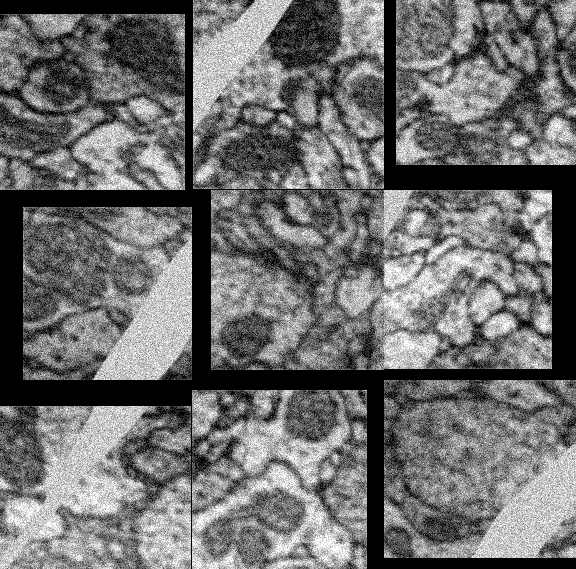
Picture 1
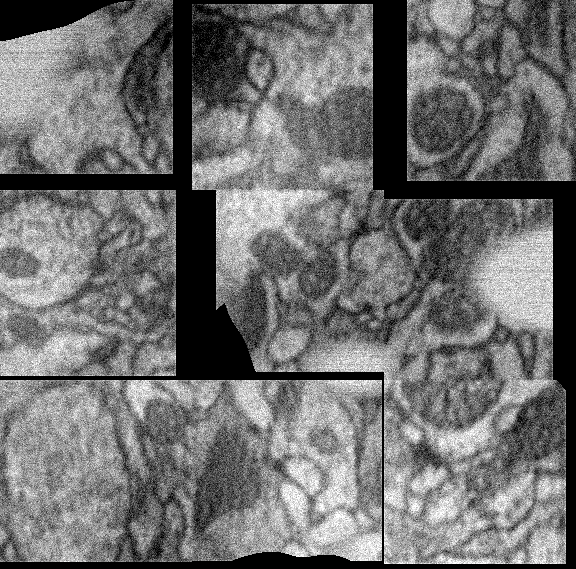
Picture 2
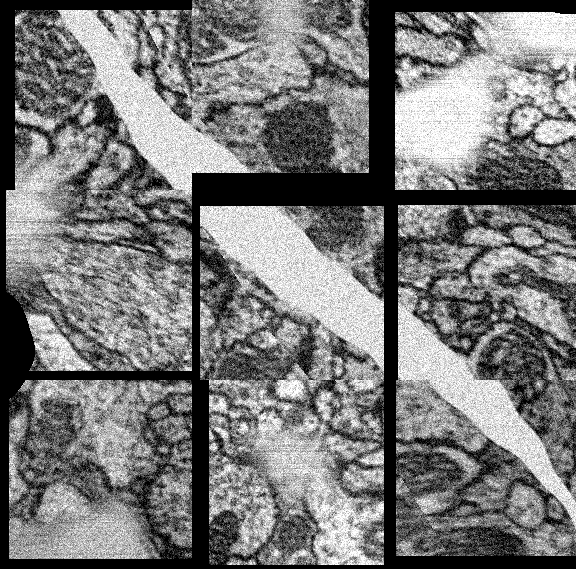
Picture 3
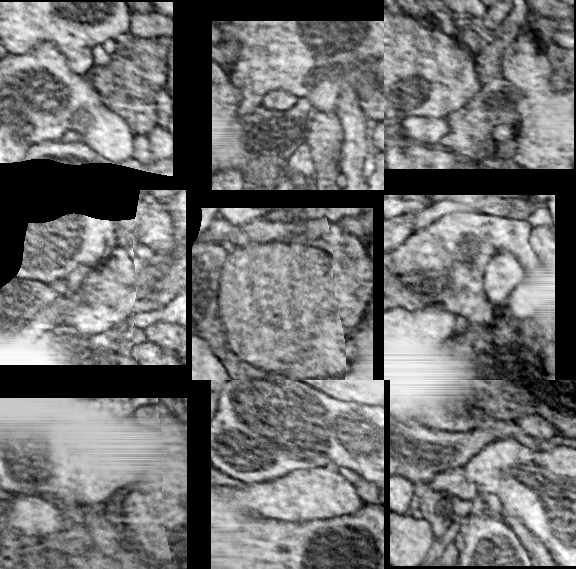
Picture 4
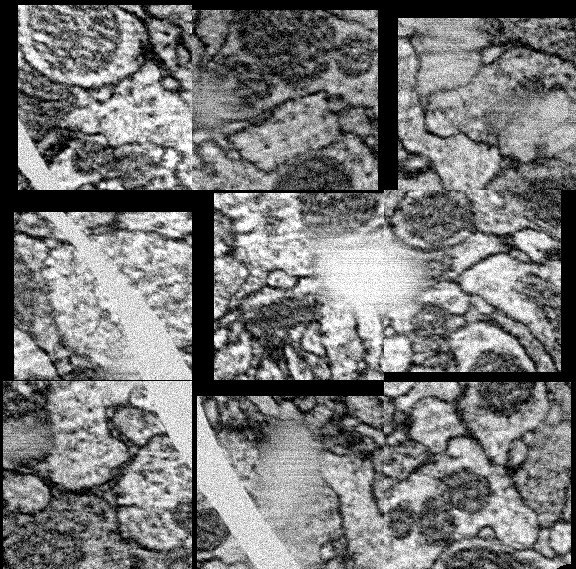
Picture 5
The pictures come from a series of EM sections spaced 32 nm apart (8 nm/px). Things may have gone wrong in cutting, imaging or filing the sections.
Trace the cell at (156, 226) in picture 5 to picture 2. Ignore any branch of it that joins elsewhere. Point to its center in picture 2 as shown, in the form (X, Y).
(145, 527)

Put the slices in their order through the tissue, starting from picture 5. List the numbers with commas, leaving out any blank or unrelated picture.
5, 1, 4, 2, 3

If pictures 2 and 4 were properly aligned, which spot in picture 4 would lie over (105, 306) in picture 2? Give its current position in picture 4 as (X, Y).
(482, 27)

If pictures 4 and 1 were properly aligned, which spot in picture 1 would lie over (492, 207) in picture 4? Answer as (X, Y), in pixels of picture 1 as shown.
(484, 241)

